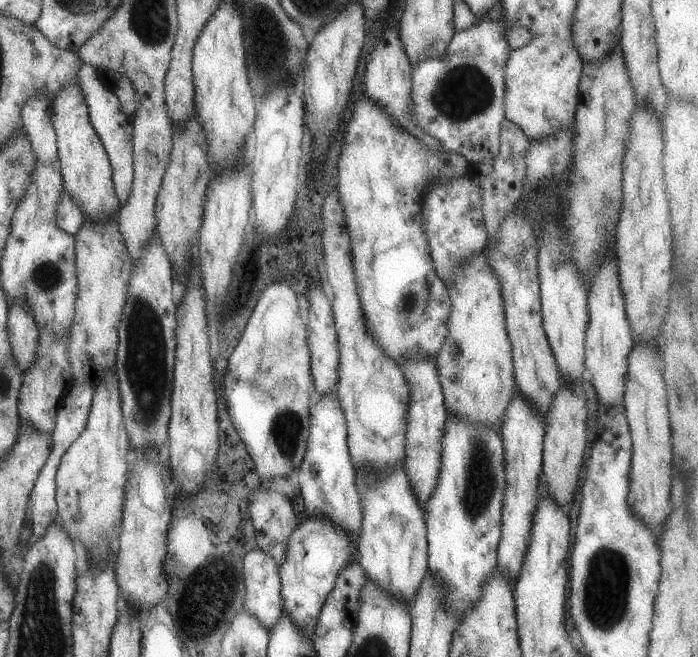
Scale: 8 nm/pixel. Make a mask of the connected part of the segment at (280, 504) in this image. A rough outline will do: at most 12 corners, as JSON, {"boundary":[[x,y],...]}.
{"boundary":[[269,489],[251,494],[259,550],[279,566],[299,508]]}

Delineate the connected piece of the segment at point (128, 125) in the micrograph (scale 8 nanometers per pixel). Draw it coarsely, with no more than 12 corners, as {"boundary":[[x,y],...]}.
{"boundary":[[87,66],[83,92],[120,206],[133,182],[132,119]]}

